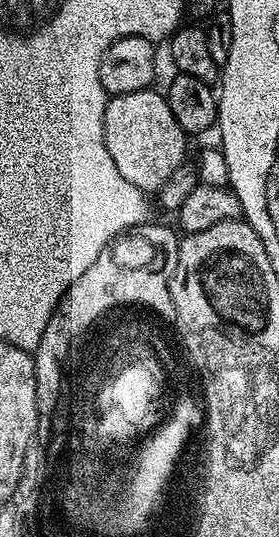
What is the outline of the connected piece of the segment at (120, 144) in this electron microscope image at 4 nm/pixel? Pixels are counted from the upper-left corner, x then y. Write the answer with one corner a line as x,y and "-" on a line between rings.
156,89
111,96
104,110
104,140
110,158
118,165
118,173
145,193
159,192
171,174
186,162
184,150
189,142
178,121
174,121
167,98

